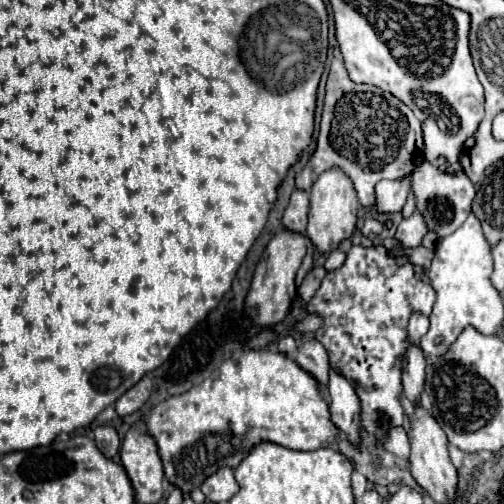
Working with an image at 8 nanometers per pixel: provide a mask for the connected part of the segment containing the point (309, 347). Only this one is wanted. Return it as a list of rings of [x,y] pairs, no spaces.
[[[309,338],[309,340],[305,340],[299,346],[297,364],[307,374],[311,374],[317,380],[317,384],[321,386],[321,390],[327,388],[327,380],[329,380],[329,360],[327,360],[325,348],[315,338]]]

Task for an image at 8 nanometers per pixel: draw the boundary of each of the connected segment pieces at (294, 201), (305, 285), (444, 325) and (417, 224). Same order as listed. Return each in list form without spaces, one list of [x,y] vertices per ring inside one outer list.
[[[295,190],[291,194],[291,202],[283,214],[283,226],[291,232],[303,234],[307,228],[307,214],[309,214],[309,192]]]
[[[313,268],[313,270],[305,276],[305,280],[303,280],[301,286],[299,286],[299,296],[303,298],[303,302],[309,302],[309,300],[313,298],[313,294],[317,292],[317,288],[319,288],[319,284],[321,284],[321,280],[323,280],[325,274],[327,274],[325,268]]]
[[[471,214],[461,228],[457,228],[451,236],[445,236],[437,242],[435,258],[427,272],[431,278],[431,286],[437,292],[437,302],[429,316],[429,332],[421,338],[421,350],[425,354],[443,356],[467,326],[473,326],[475,330],[487,336],[495,334],[497,328],[501,328],[503,300],[499,292],[491,286],[491,272],[491,248],[485,242],[477,216]]]
[[[413,212],[411,218],[401,220],[401,224],[397,226],[395,232],[395,240],[403,246],[403,248],[417,248],[423,240],[427,232],[427,226],[423,224],[423,216],[419,216],[419,212]]]

